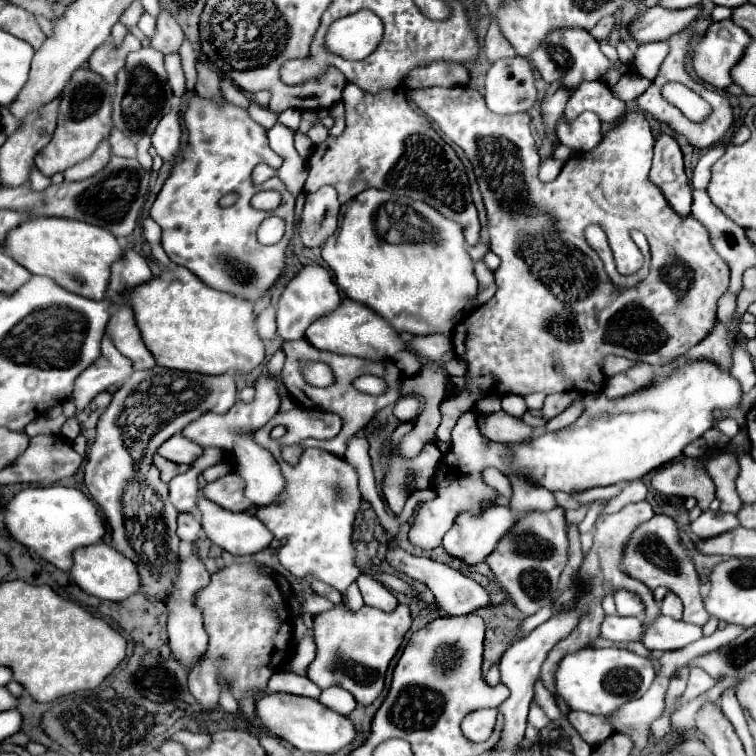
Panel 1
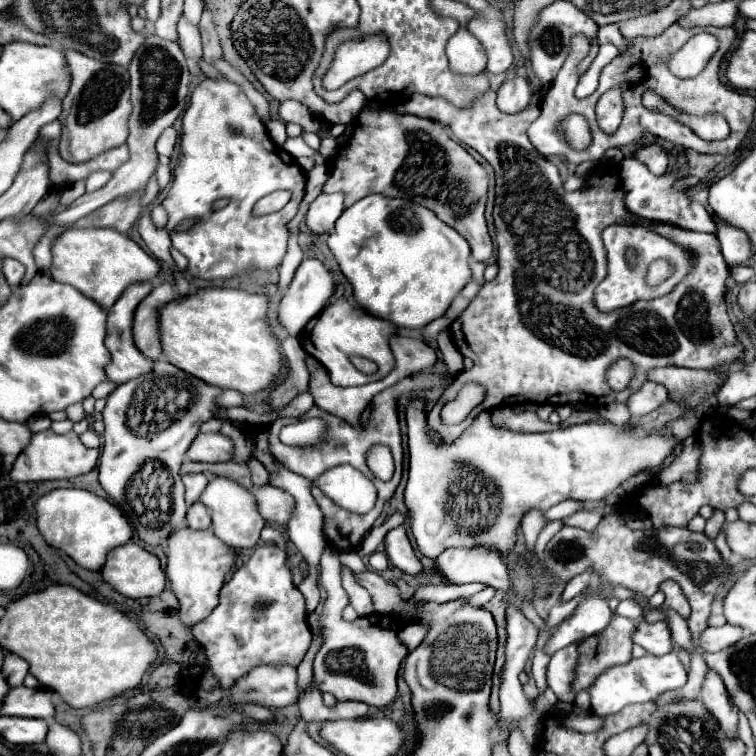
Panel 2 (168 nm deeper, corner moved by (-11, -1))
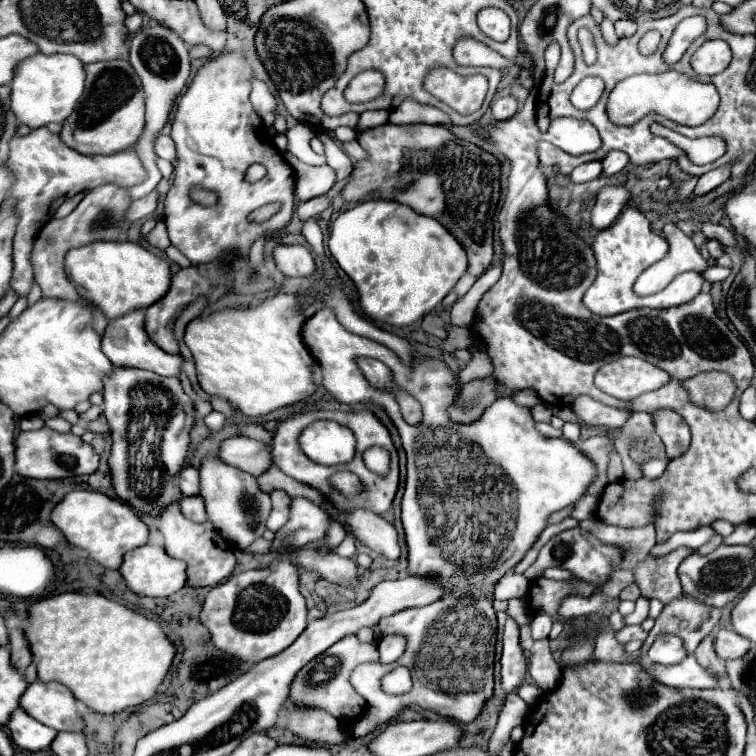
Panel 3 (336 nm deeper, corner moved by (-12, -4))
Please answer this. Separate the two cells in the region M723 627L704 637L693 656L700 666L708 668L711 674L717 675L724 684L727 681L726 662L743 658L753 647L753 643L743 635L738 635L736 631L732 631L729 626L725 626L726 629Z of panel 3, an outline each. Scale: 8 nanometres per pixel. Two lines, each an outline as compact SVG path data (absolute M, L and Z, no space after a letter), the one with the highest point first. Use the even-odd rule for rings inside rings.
M721 626L715 630L715 650L716 654L723 661L743 658L749 649L753 647L753 643L749 639L745 639L743 635L738 635L732 628Z
M715 634L707 635L696 648L693 656L700 666L708 668L711 674L717 675L717 678L720 678L721 683L724 684L727 681L727 666L725 661L716 654L714 643Z

